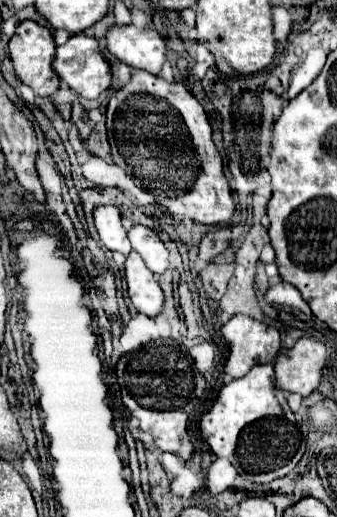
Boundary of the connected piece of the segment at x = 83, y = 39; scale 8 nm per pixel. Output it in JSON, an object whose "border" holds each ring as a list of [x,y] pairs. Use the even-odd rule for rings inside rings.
{"border":[[[85,33],[73,35],[65,45],[57,47],[57,53],[53,59],[53,71],[83,99],[97,99],[111,85],[111,67],[103,57],[97,45],[97,39]]]}

